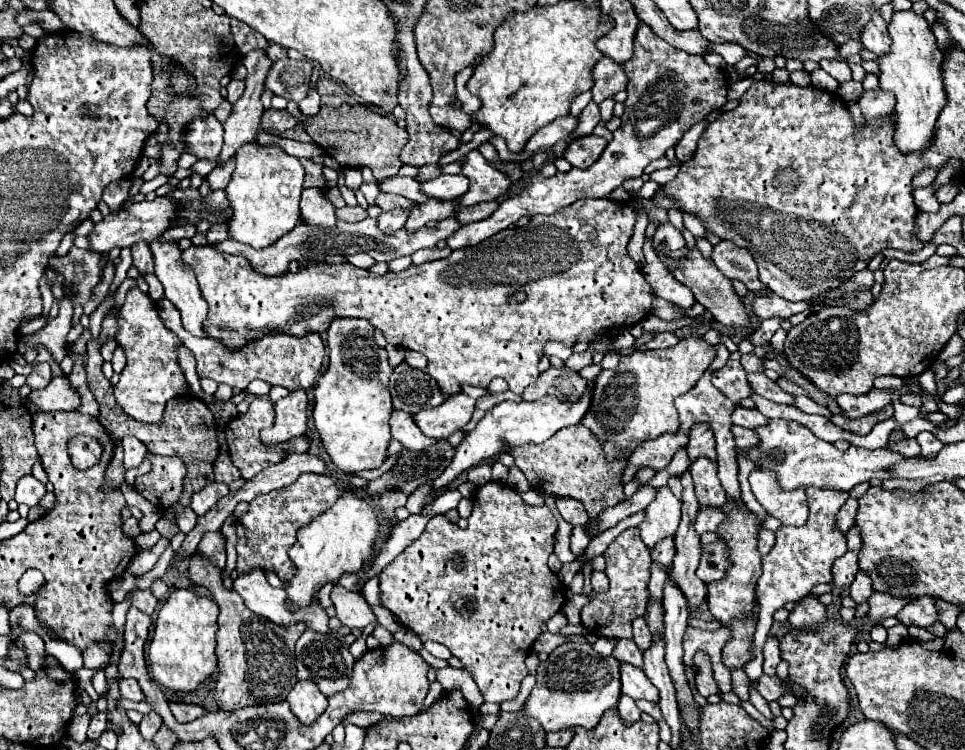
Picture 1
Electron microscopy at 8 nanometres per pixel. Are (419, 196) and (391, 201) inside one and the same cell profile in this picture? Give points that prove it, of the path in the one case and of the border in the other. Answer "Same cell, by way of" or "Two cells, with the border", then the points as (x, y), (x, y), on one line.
Two cells, with the border (380, 192), (392, 193), (406, 197), (407, 199), (411, 199), (411, 201), (414, 201), (416, 204)

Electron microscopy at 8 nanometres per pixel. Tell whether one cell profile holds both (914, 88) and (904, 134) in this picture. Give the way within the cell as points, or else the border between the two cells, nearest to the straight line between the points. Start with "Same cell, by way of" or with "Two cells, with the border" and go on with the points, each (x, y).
Same cell, by way of (908, 112)

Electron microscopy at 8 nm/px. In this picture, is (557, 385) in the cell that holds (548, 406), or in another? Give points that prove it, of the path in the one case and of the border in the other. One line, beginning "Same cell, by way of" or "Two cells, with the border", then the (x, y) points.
Two cells, with the border (523, 400), (533, 402), (539, 401), (543, 397), (551, 396), (566, 398), (570, 402), (577, 402), (578, 398), (581, 398), (586, 393), (590, 382)

